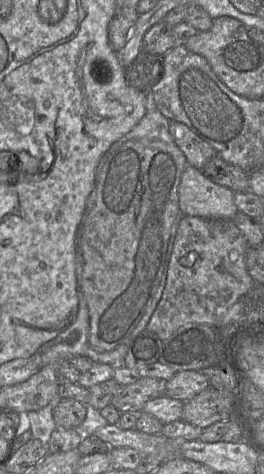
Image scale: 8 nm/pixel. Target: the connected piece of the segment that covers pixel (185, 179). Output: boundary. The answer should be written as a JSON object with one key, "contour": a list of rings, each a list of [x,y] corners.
{"contour":[[[187,165],[179,184],[181,213],[211,219],[233,219],[238,209],[234,192],[210,180],[201,170]]]}

